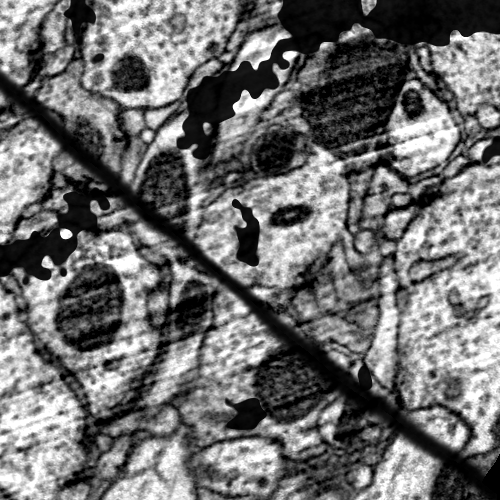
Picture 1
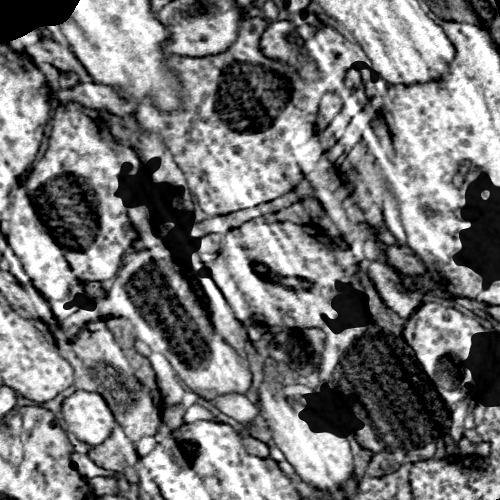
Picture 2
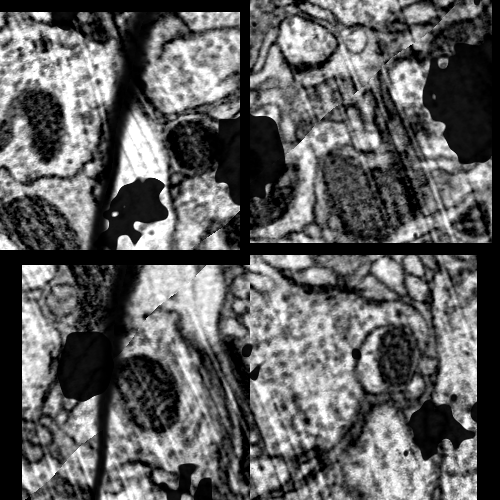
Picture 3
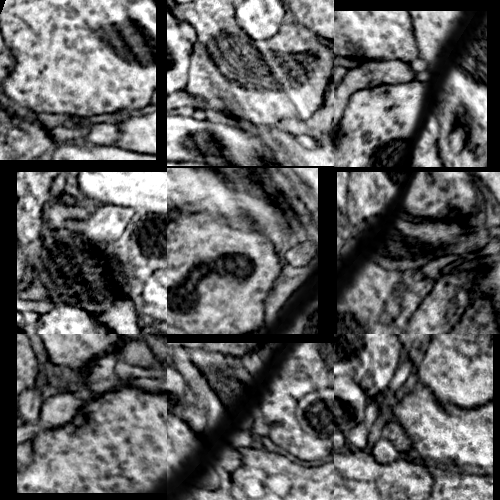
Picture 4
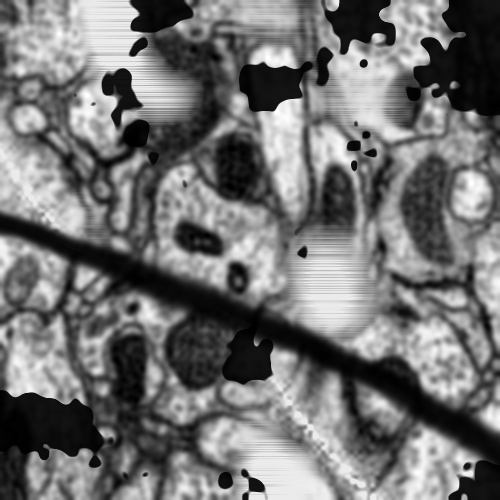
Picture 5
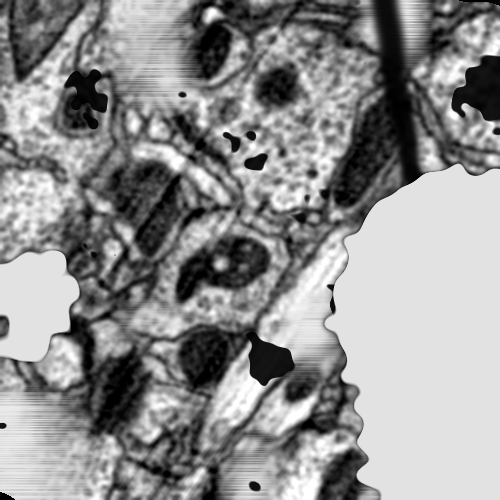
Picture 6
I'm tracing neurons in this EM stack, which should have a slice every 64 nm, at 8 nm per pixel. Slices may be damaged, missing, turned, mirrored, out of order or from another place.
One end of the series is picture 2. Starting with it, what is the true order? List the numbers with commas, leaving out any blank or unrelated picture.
2, 1, 5, 4, 6, 3

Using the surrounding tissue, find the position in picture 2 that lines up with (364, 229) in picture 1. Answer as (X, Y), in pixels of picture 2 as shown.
(375, 259)

